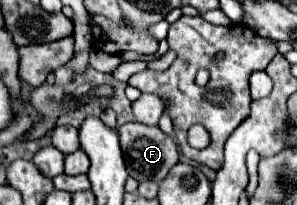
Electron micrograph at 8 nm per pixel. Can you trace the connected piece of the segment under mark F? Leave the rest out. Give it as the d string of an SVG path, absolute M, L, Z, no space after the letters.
M126 123L118 127L118 137L120 137L120 147L122 147L122 157L128 169L128 175L134 177L136 181L154 181L162 183L168 171L178 163L178 145L174 139L166 133L162 133L158 127L148 127L142 123Z

